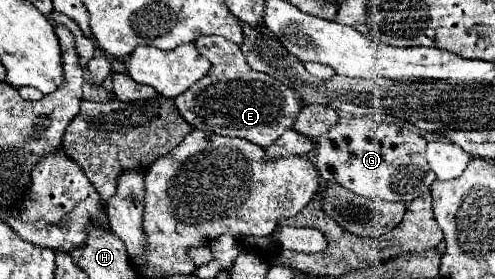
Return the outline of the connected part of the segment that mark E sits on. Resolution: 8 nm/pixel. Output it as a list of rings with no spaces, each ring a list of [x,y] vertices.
[[[213,35],[199,37],[195,47],[211,61],[211,69],[189,91],[173,99],[175,107],[193,129],[227,137],[241,137],[255,145],[267,147],[293,125],[297,113],[303,109],[301,99],[297,99],[297,95],[277,79],[253,71],[247,65],[239,45]]]

